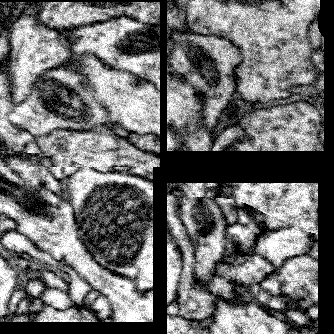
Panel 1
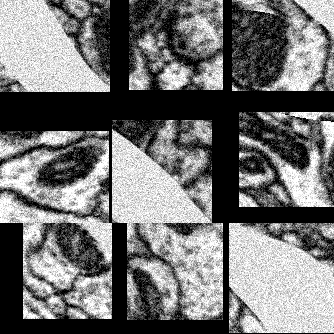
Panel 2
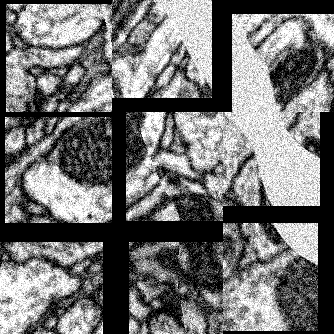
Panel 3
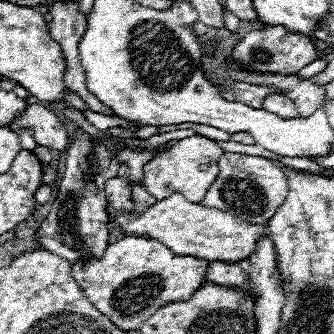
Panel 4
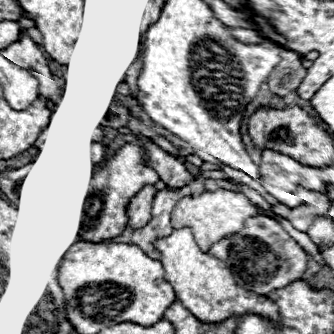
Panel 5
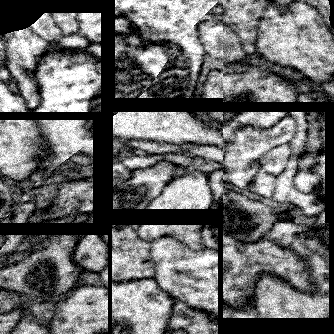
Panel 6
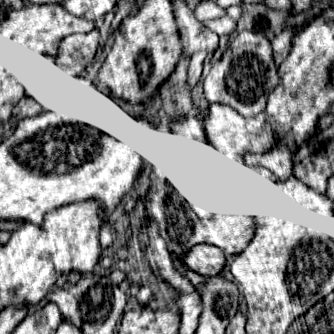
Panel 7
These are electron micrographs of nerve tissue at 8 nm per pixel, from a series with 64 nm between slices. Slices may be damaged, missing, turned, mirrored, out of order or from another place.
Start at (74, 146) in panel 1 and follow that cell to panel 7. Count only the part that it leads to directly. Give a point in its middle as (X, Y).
(230, 134)

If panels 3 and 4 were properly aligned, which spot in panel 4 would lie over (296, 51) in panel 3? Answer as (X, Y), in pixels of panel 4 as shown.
(258, 192)

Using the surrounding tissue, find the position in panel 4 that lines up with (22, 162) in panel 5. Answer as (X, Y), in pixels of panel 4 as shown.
(38, 214)

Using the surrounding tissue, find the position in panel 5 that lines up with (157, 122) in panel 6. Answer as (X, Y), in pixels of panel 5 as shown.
(201, 128)

